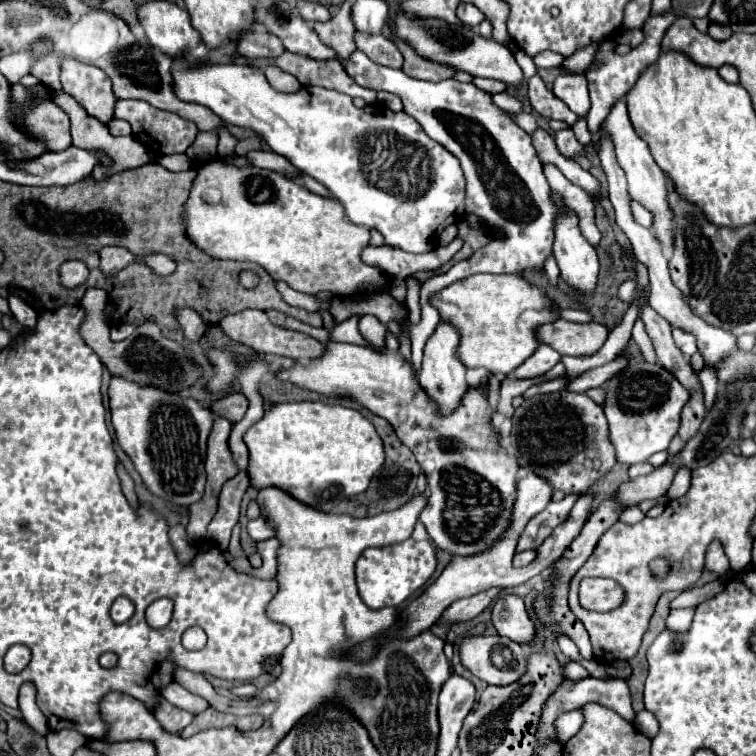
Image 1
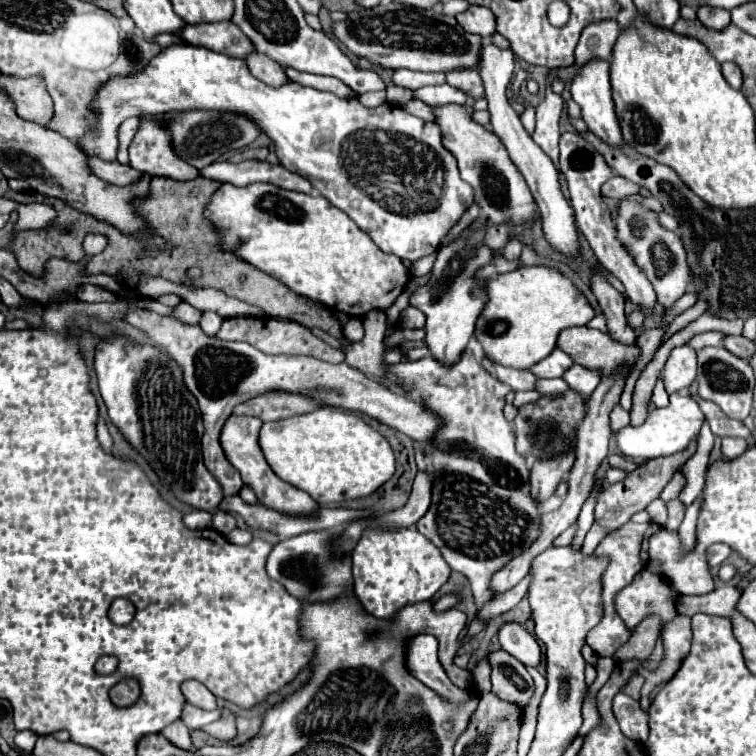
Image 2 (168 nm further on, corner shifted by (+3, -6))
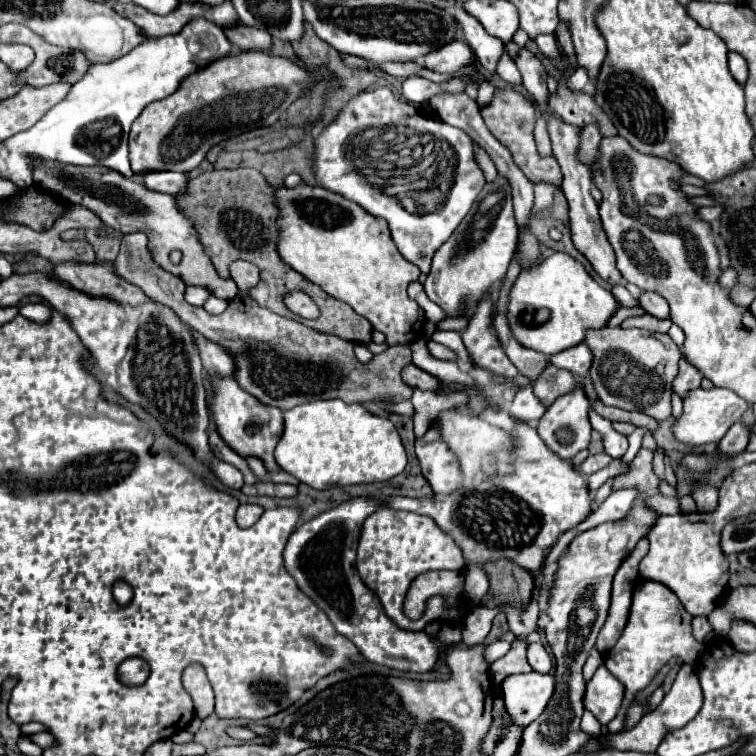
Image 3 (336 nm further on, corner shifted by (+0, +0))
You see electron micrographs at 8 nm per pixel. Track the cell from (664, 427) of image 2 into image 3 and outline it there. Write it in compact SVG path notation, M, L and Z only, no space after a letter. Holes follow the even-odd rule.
M698 388L698 390L690 392L690 396L684 400L684 414L676 420L672 432L680 442L688 442L692 446L716 442L728 432L728 428L734 422L738 422L742 418L742 414L746 410L748 410L748 402L728 388L712 388L712 390Z

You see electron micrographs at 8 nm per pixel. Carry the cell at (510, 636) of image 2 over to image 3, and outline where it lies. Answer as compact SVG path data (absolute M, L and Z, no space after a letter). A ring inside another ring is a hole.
M532 642L530 646L528 646L528 664L536 670L536 672L540 672L540 674L548 674L550 670L552 670L552 658L548 656L548 652L544 650L544 646L542 646L542 642Z

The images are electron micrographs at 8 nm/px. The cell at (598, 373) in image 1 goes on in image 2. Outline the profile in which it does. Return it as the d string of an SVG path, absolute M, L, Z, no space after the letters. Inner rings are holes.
M555 378L555 380L537 380L535 388L545 396L557 396L557 394L563 394L563 390L567 390L569 386L563 378Z

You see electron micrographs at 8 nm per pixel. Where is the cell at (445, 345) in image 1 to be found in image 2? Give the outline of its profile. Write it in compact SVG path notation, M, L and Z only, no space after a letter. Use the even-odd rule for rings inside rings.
M463 230L455 242L441 248L437 254L429 282L423 288L419 288L409 300L411 306L419 308L427 316L425 344L427 344L431 356L437 362L441 362L443 366L453 366L459 362L461 354L467 348L469 338L473 336L475 320L481 314L483 304L487 300L483 282L471 280L475 270L485 266L493 258L493 250L483 246L483 234L485 234L485 230L481 230L477 234L469 234L469 230Z

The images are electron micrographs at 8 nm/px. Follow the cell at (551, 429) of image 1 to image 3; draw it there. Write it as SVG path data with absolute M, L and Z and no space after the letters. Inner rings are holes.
M548 362L544 372L534 382L534 394L544 402L544 406L550 406L558 396L568 394L576 384L576 378L572 372L556 368Z

